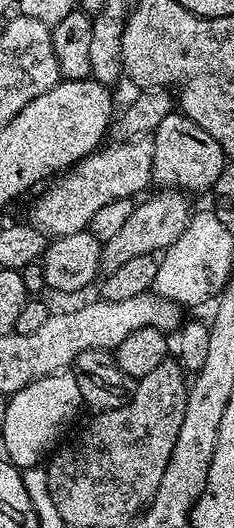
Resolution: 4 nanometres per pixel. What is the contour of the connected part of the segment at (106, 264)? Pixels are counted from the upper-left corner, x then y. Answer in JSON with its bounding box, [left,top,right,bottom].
[100,189,193,275]

